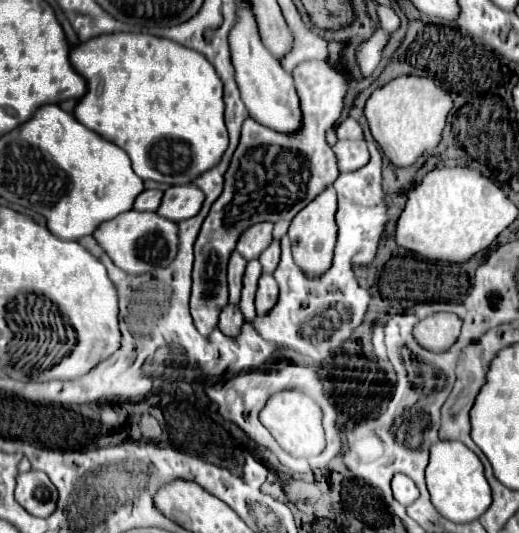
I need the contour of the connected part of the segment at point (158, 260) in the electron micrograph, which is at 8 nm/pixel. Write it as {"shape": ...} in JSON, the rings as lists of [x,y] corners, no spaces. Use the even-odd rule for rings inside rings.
{"shape":[[[127,211],[125,215],[119,215],[113,221],[103,223],[93,233],[93,237],[107,251],[113,263],[131,275],[149,273],[151,263],[153,267],[167,267],[179,251],[179,227],[173,221],[159,217],[157,213]]]}

